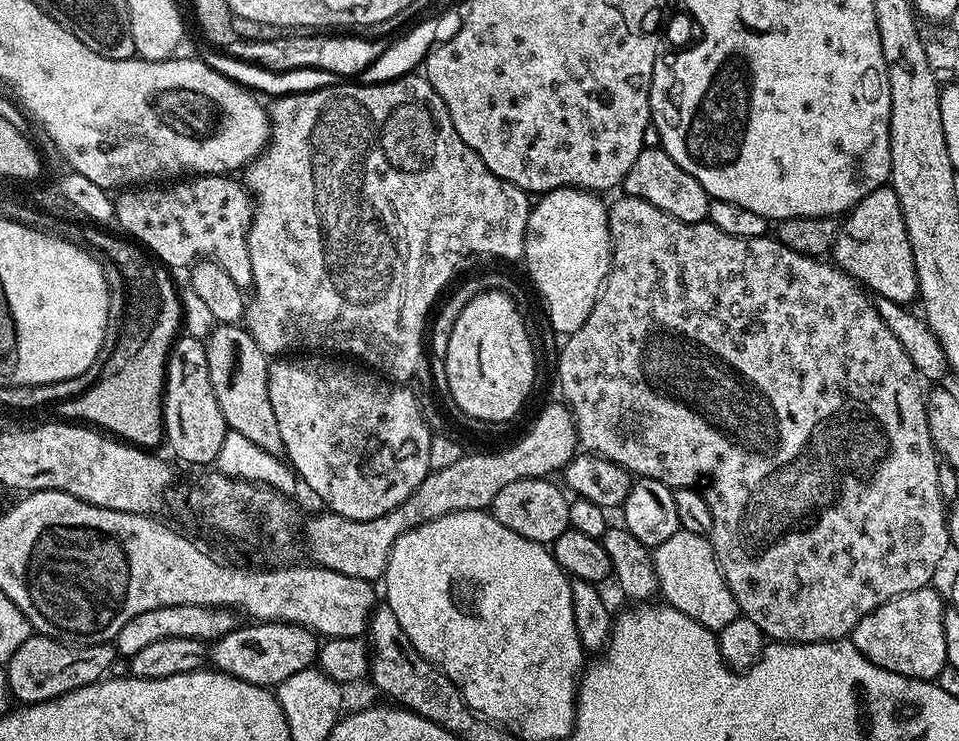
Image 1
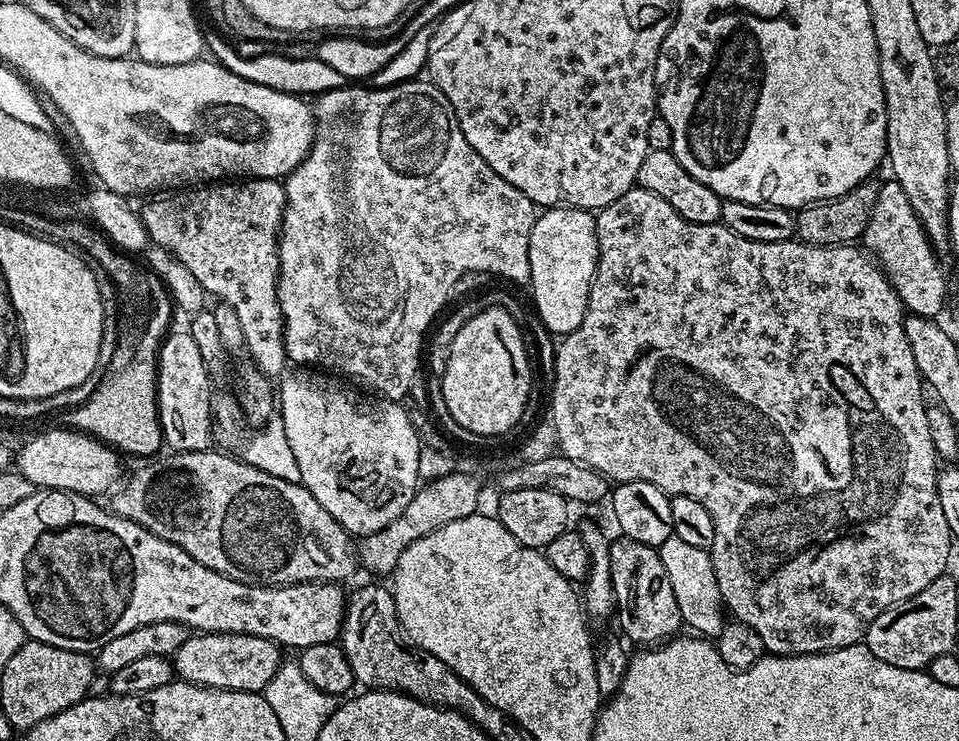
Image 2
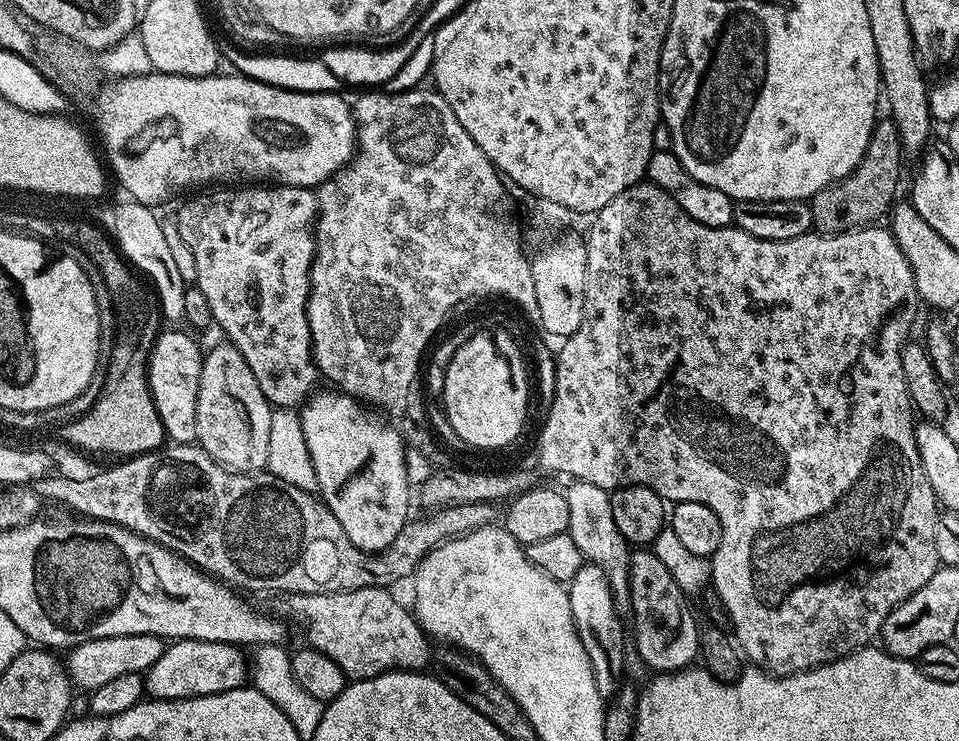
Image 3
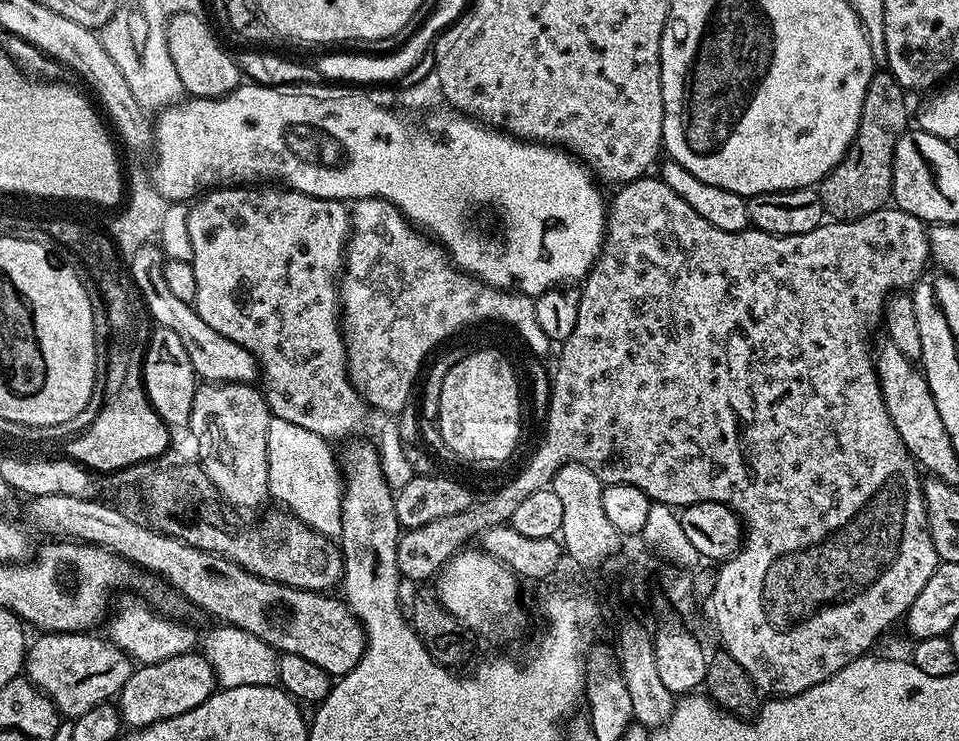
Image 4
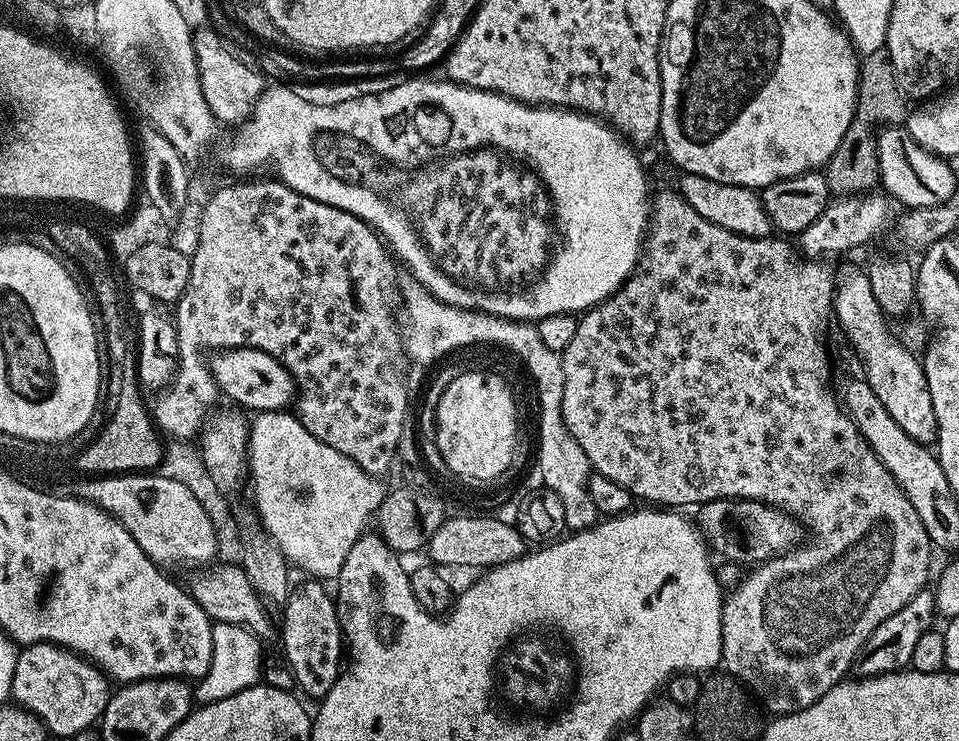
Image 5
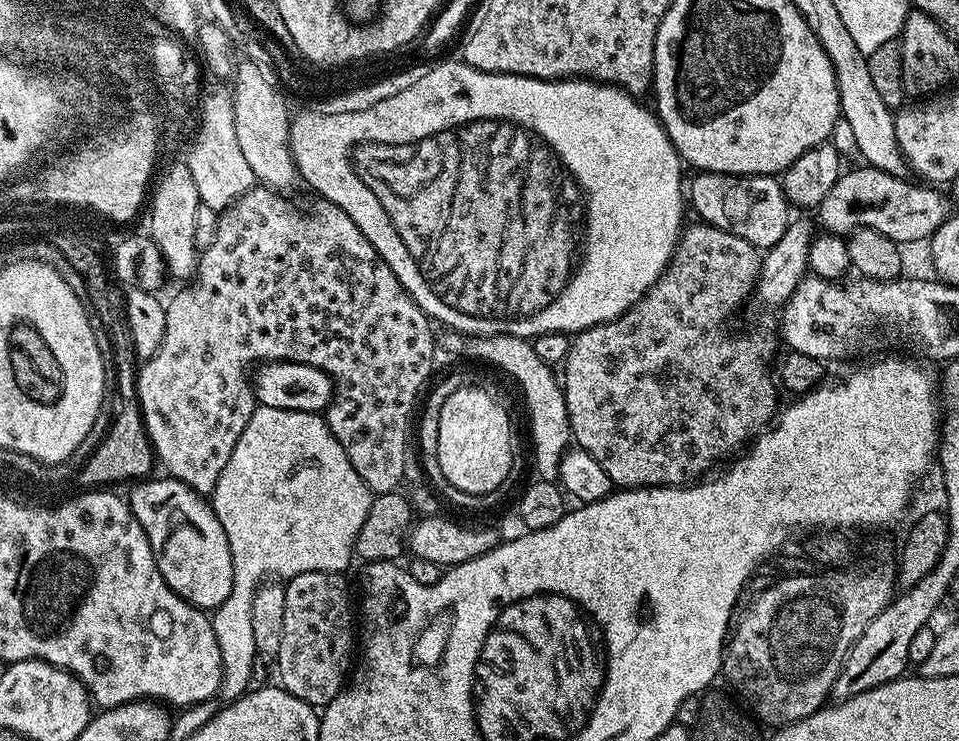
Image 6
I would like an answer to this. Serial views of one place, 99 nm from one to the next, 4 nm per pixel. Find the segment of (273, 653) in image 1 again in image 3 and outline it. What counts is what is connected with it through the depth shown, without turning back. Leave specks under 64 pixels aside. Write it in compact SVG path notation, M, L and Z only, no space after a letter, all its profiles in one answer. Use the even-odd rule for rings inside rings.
M177 640L164 649L162 658L146 673L146 692L153 700L185 700L195 696L222 694L243 688L250 680L250 660L234 644Z

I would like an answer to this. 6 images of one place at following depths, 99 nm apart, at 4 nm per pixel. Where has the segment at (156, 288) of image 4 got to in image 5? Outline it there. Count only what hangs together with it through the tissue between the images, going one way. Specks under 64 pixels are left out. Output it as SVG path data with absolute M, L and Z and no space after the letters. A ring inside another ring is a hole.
M234 347L215 353L209 361L209 368L215 379L216 387L221 395L228 396L235 405L242 407L250 412L270 412L287 409L298 394L296 380L289 371L272 355L266 351L258 350L257 347Z

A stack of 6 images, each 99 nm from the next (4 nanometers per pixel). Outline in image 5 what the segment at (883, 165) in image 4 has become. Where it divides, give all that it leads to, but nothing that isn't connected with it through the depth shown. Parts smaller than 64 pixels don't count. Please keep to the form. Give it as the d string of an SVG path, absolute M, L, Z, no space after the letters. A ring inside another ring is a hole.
M887 47L867 53L860 60L860 81L856 91L856 117L852 119L852 125L846 130L838 150L834 150L834 154L826 165L828 190L833 197L858 196L873 191L880 184L877 133L874 128L872 132L872 124L876 124L875 126L903 125L907 121L909 111L909 101L898 86Z

